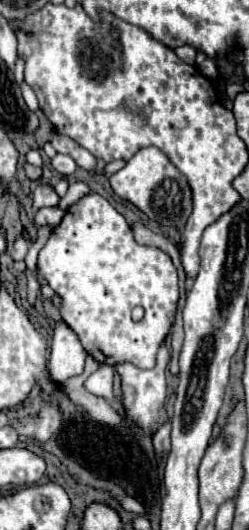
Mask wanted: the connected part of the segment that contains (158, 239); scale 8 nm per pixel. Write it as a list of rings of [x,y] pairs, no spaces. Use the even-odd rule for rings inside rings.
[[[133,222],[131,224],[131,230],[133,230],[133,236],[139,244],[145,244],[145,246],[157,246],[161,250],[165,250],[171,258],[173,258],[173,264],[175,268],[179,270],[179,290],[181,290],[181,298],[179,298],[179,308],[183,308],[185,304],[185,272],[183,272],[183,266],[181,266],[181,260],[179,260],[179,250],[175,244],[171,244],[165,236],[161,234],[155,234],[151,228],[147,228],[145,224],[141,222]]]

